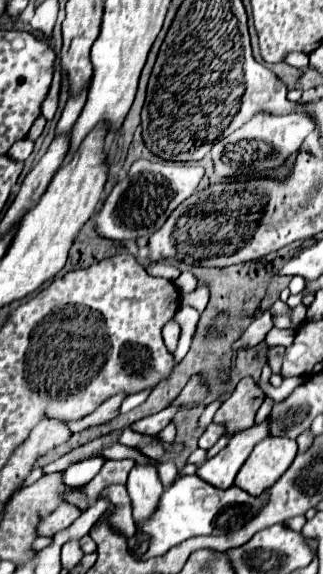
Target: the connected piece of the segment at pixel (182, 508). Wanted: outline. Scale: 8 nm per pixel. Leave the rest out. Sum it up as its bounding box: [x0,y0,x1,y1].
[136,475,266,557]

